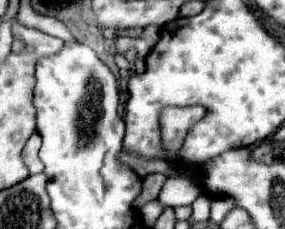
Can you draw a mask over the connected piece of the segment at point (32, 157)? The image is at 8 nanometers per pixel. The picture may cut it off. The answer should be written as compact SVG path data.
M34 132L34 134L28 138L28 142L26 142L24 150L22 150L22 156L24 156L24 162L26 162L28 170L30 170L30 174L38 174L38 172L44 170L40 158L38 158L38 150L40 150L40 146L42 146L40 134Z

